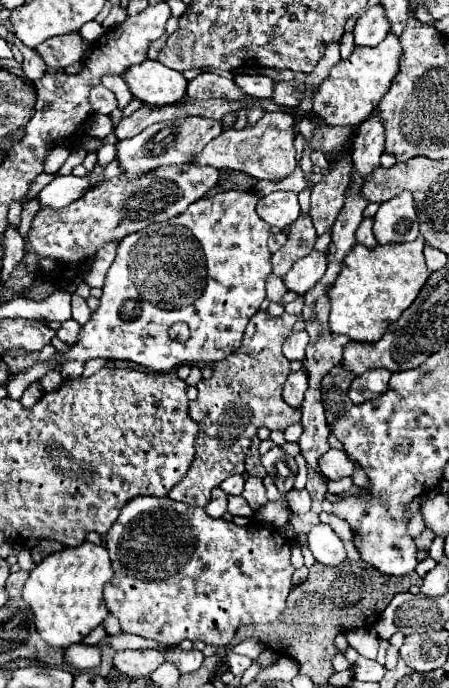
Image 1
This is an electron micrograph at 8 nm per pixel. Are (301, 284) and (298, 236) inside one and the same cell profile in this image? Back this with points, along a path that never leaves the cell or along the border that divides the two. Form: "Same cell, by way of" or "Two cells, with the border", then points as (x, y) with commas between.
Two cells, with the border (282, 278), (293, 267), (295, 261), (302, 259), (315, 248)

